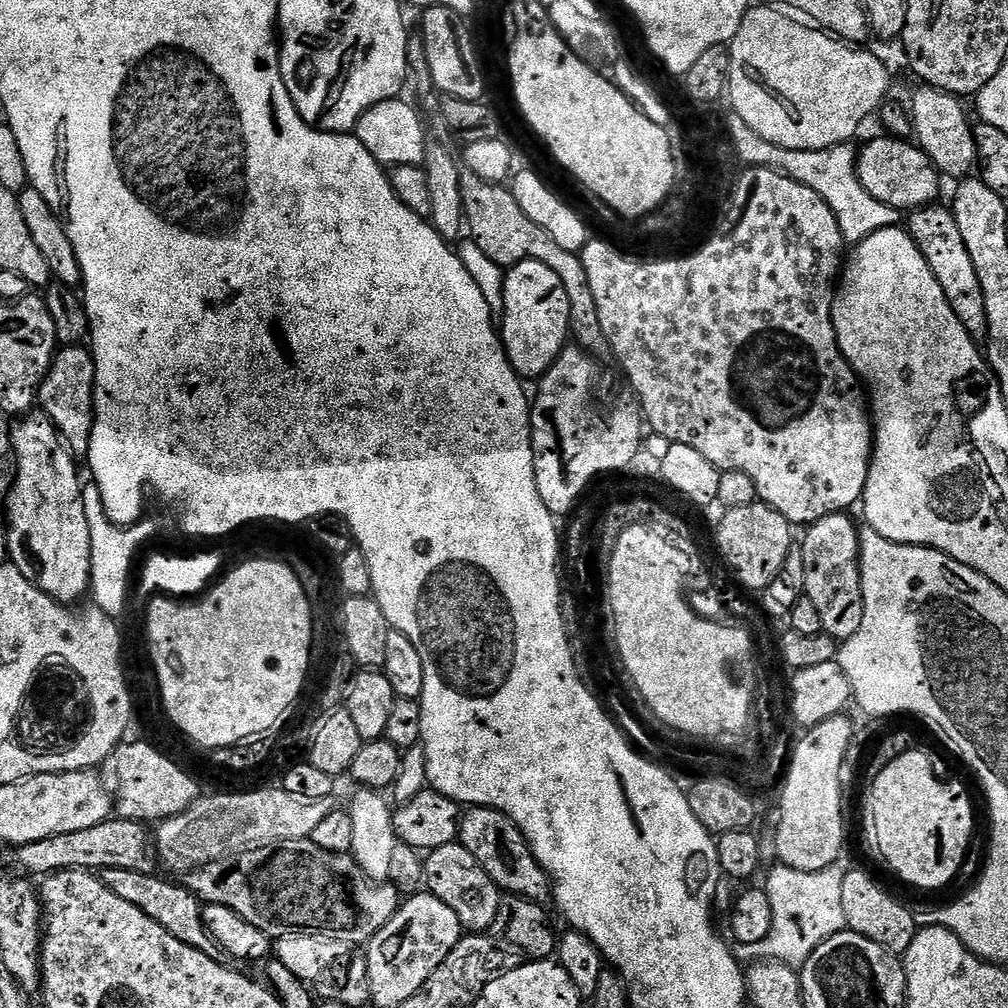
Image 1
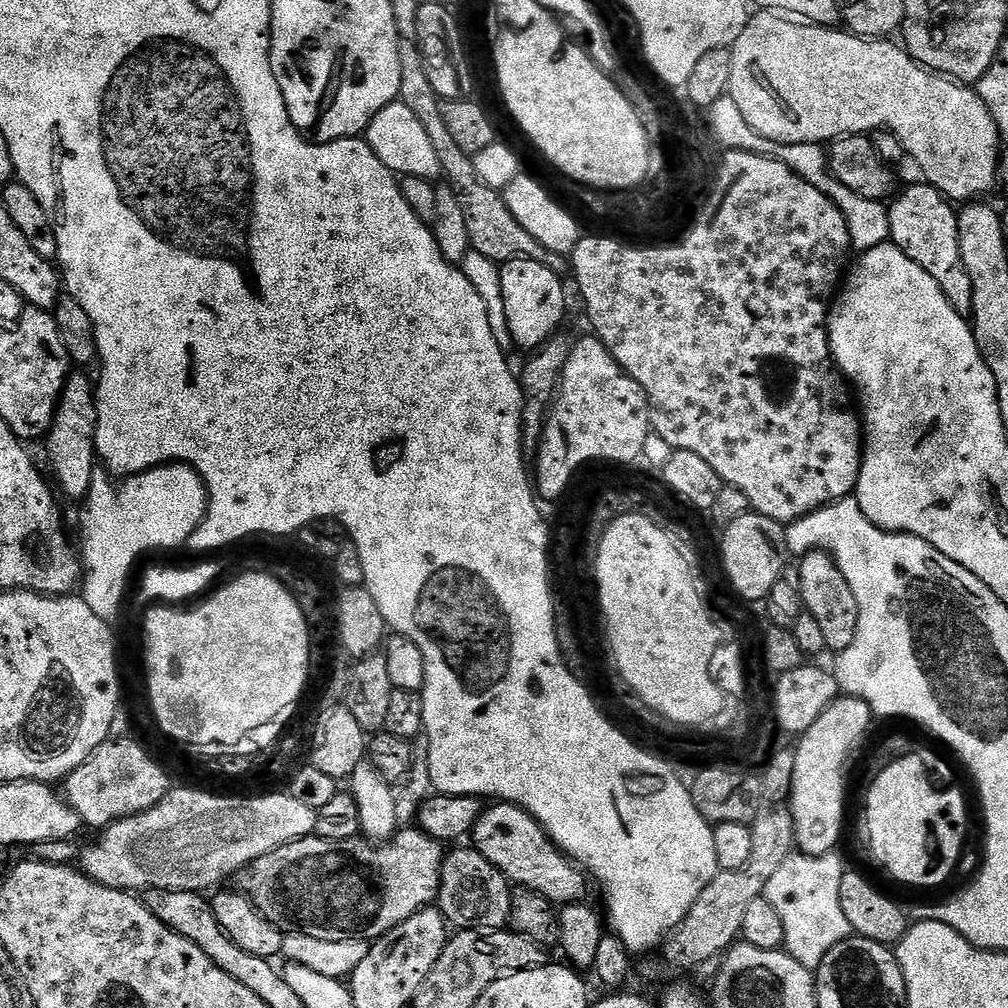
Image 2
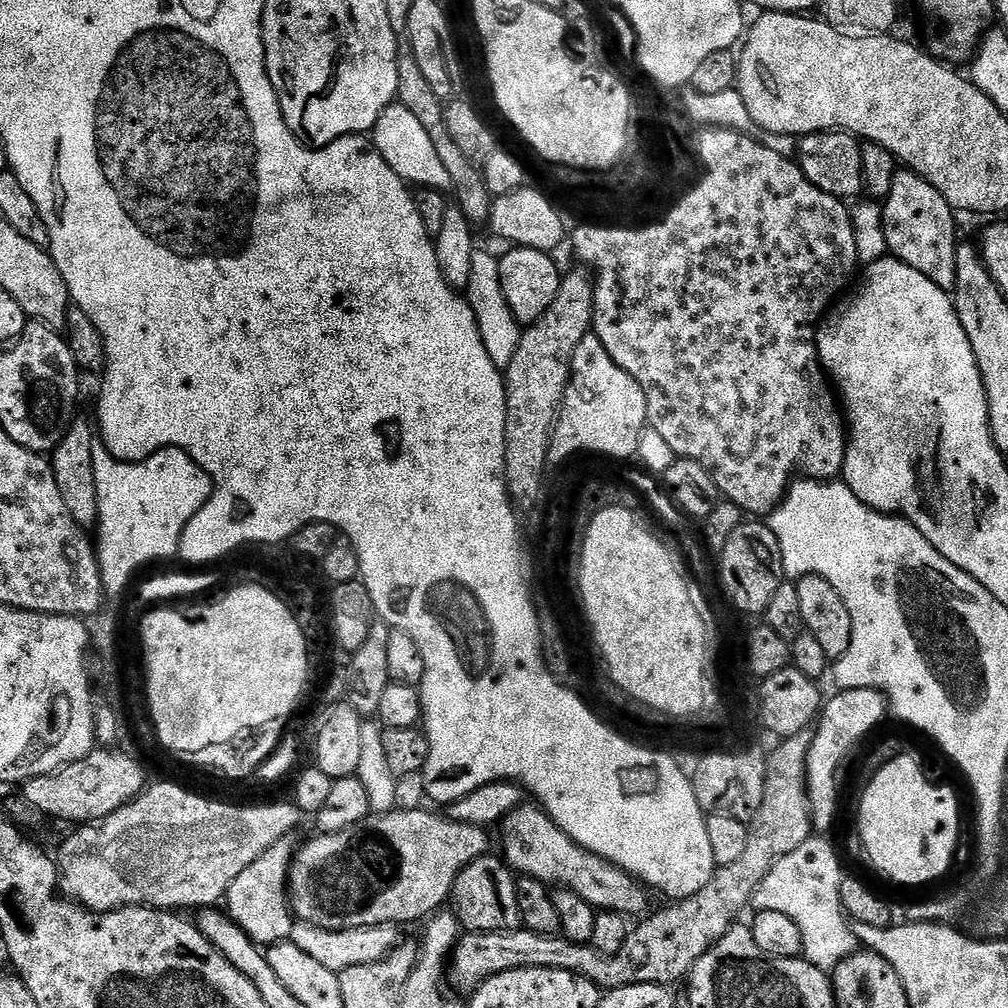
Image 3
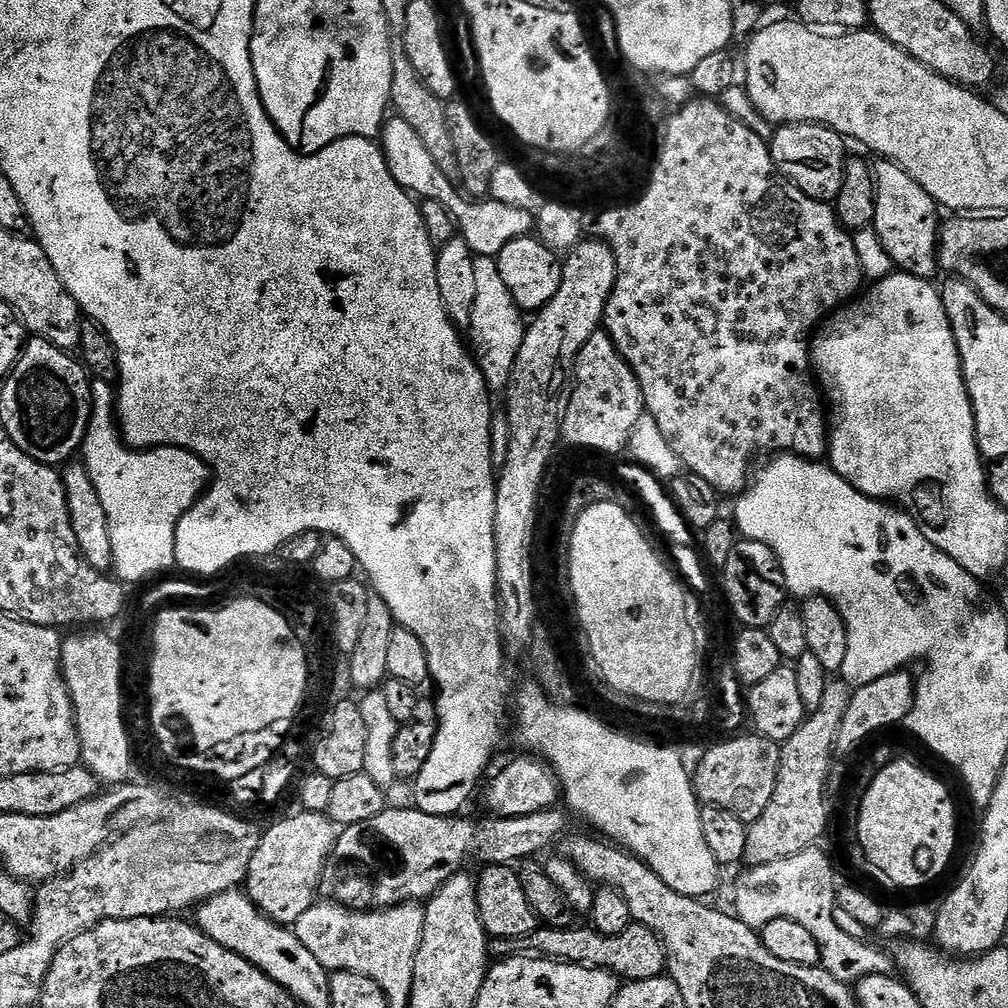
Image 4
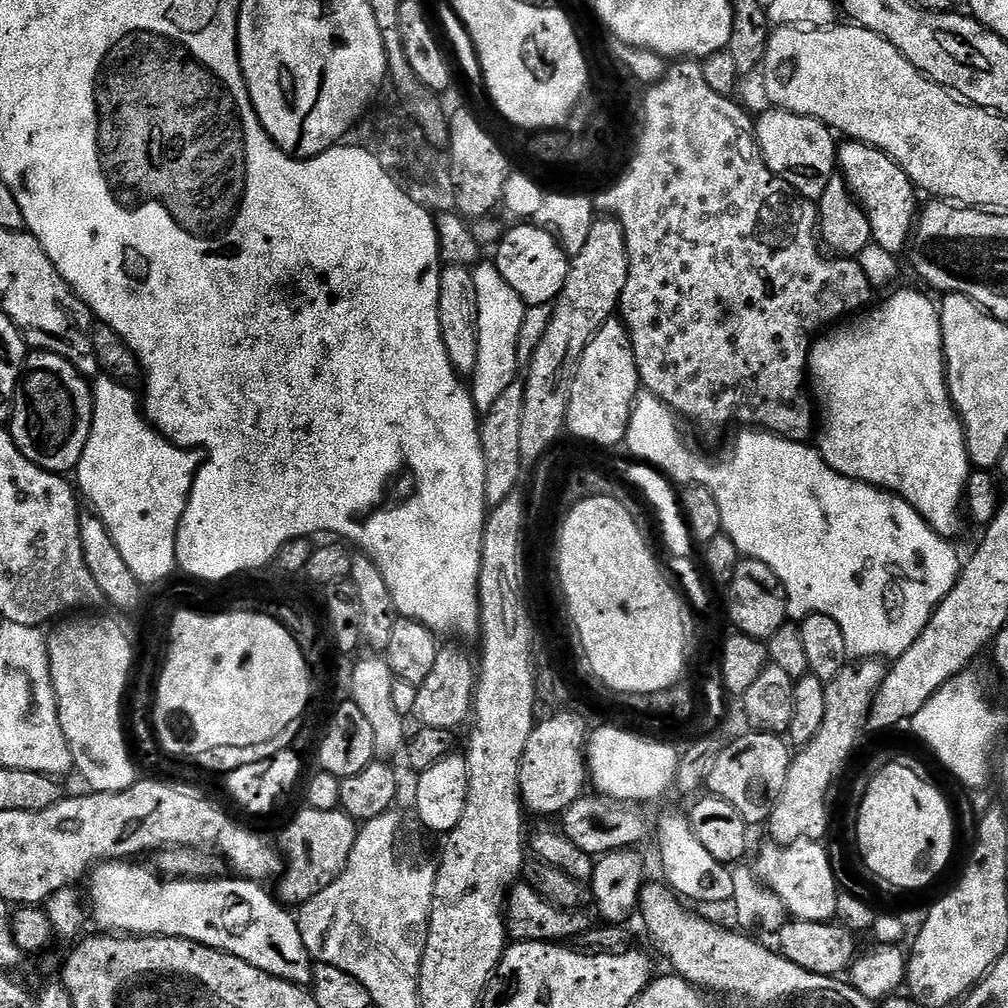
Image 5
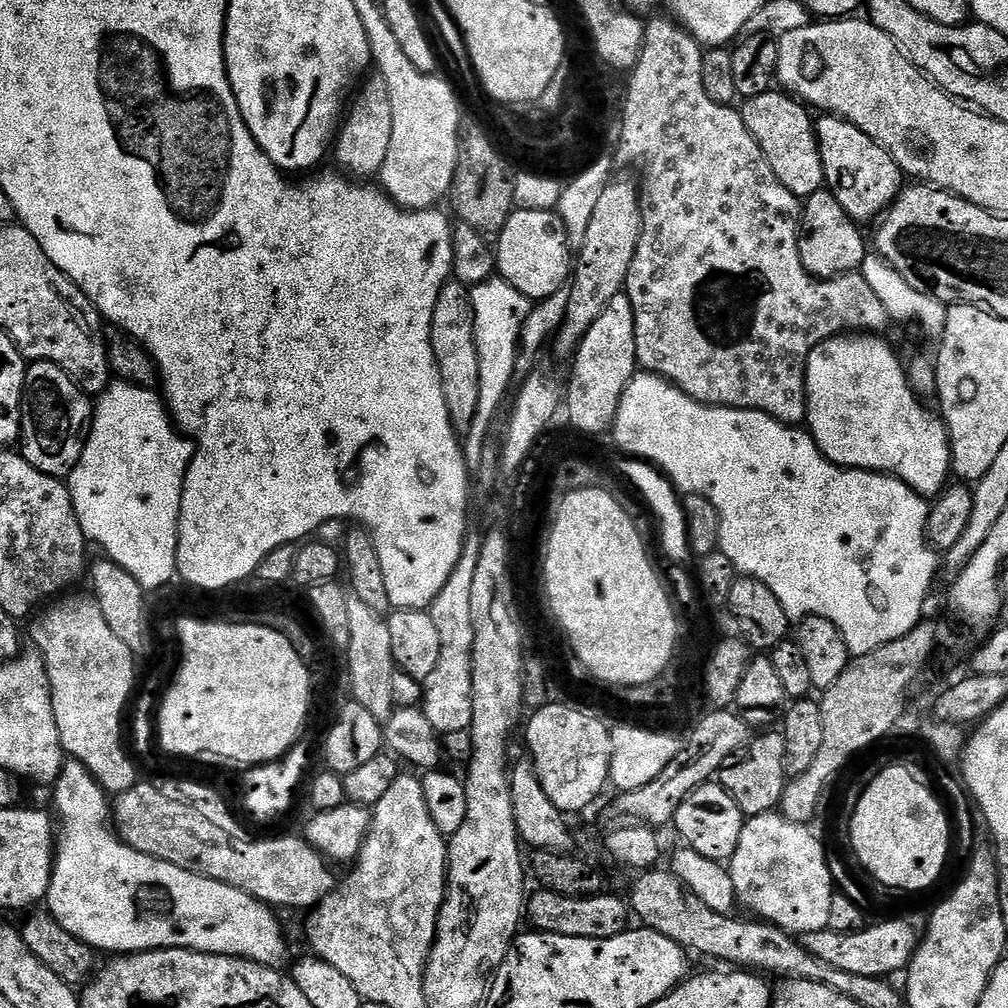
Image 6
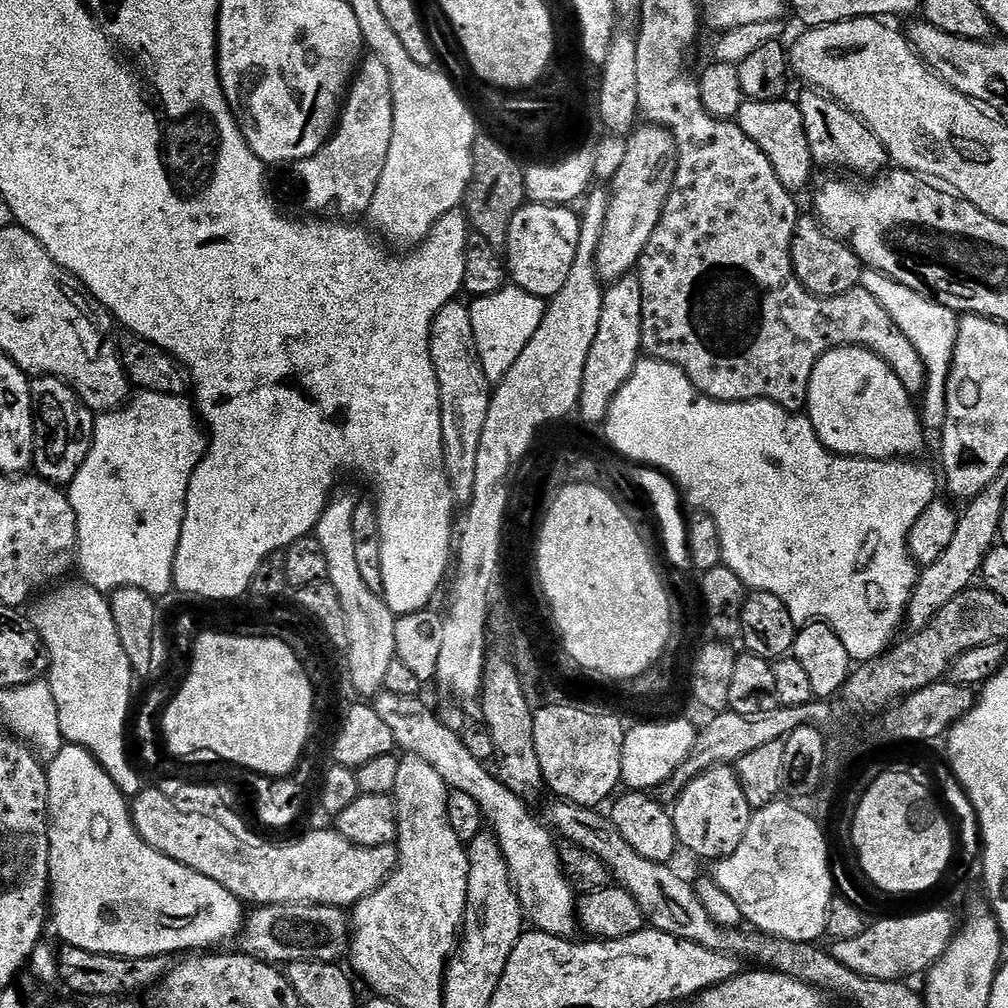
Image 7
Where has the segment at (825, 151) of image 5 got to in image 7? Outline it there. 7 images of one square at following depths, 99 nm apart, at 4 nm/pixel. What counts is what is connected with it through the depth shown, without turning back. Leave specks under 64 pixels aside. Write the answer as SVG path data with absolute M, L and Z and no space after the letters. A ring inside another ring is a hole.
M745 99L740 107L738 117L740 129L756 143L758 150L770 158L770 166L774 166L774 174L778 174L778 182L786 186L789 192L800 194L812 176L814 161L810 154L810 142L806 142L806 126L802 126L802 114L799 103L778 100Z

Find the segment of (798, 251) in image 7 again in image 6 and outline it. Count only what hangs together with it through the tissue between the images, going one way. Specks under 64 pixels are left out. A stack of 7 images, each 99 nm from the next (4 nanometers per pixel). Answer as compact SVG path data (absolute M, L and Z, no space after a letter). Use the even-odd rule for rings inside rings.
M827 188L820 189L807 197L801 211L799 234L799 257L802 258L803 268L820 281L857 273L866 260L866 242L859 228L861 228L859 223L846 214L838 200Z

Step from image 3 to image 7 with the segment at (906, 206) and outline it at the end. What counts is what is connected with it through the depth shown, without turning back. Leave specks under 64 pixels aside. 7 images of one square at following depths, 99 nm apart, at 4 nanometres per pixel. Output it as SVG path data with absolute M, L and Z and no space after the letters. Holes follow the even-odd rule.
M816 90L804 91L808 92L798 97L798 103L813 161L817 165L841 164L842 167L853 168L856 172L879 173L885 167L883 164L886 164L886 153L873 132L850 109L837 104L831 96Z

